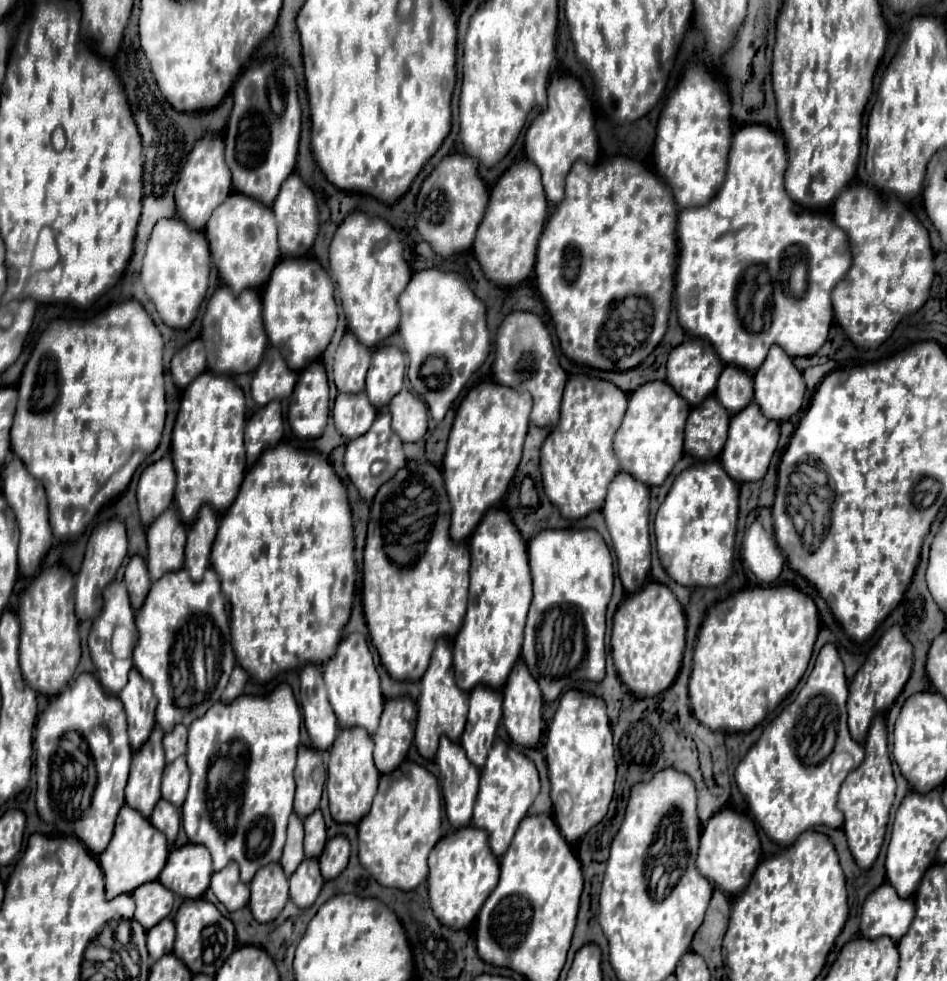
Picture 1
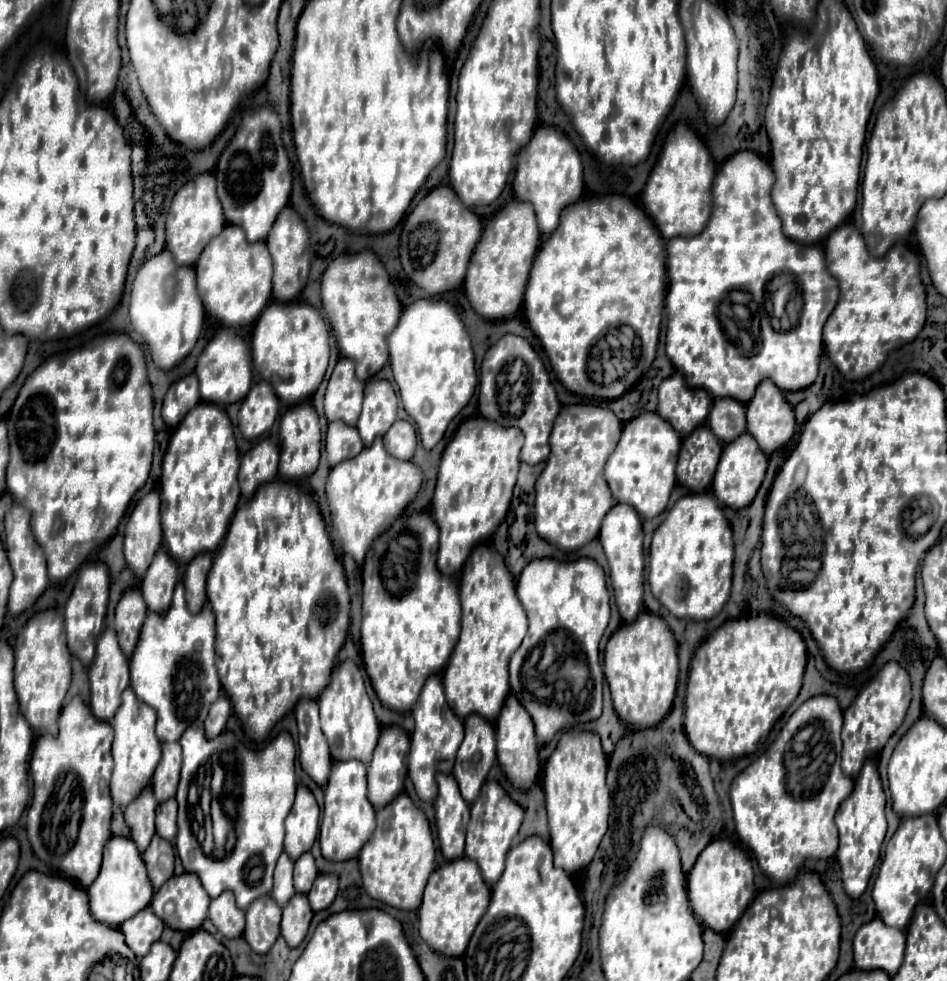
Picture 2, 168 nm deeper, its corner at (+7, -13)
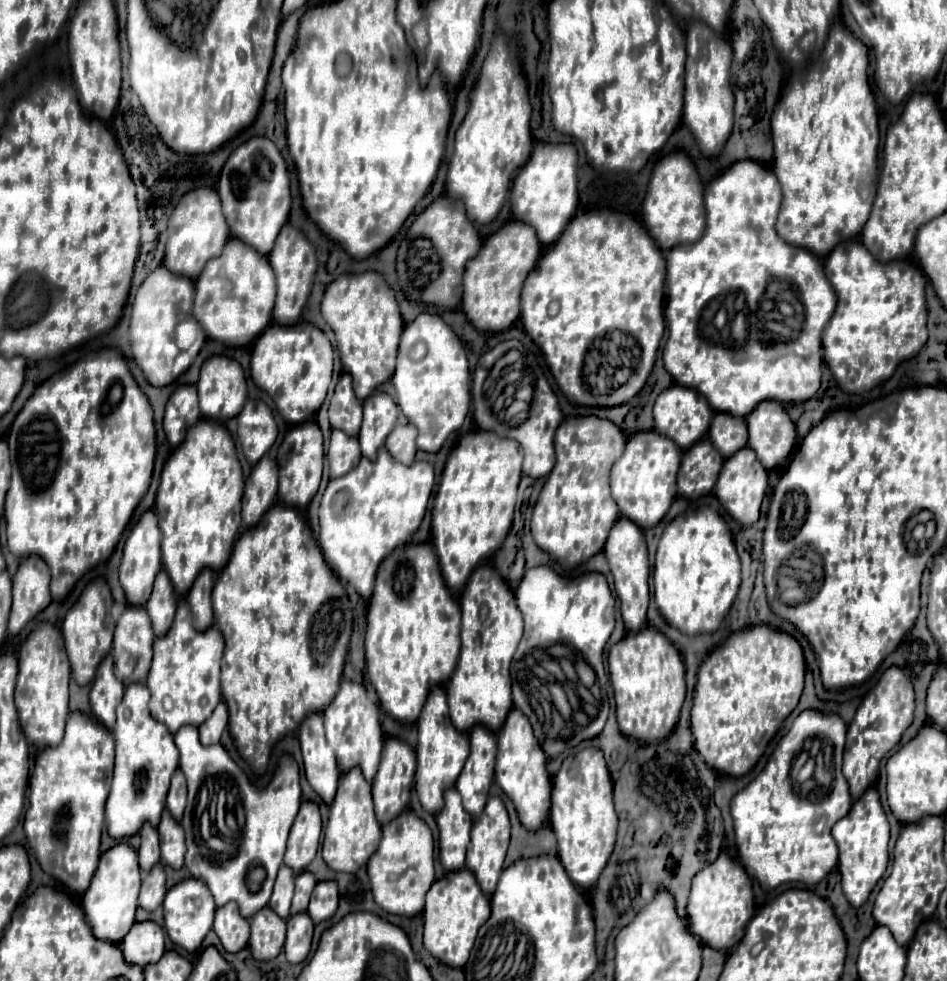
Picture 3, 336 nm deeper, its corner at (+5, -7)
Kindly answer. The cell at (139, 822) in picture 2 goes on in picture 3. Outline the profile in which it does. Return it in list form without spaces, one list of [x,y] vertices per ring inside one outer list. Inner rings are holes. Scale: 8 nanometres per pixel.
[[[144,826],[140,832],[142,844],[138,850],[140,856],[140,870],[148,874],[160,862],[160,846],[158,846],[158,830],[152,826]]]

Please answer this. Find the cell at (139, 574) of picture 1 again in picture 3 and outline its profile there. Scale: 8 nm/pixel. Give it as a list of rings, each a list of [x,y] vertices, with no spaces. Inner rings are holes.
[[[128,606],[116,624],[112,646],[114,674],[124,686],[146,680],[152,664],[152,642],[150,616],[144,608]]]

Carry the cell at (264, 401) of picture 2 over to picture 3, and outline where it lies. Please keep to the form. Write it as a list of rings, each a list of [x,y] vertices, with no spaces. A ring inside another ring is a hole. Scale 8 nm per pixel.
[[[246,402],[238,416],[238,442],[252,466],[272,448],[276,436],[278,428],[270,408],[264,402]]]

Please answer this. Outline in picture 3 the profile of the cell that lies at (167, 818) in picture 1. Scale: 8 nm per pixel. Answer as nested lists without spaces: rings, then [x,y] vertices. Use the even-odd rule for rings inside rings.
[[[158,864],[142,880],[142,890],[140,890],[140,896],[138,896],[138,906],[148,910],[148,912],[154,912],[164,902],[164,896],[166,896],[164,864]]]

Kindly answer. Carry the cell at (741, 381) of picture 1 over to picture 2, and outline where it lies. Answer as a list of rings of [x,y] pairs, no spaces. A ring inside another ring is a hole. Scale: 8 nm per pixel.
[[[720,398],[714,400],[708,426],[718,436],[720,442],[728,444],[742,432],[746,432],[746,416],[744,416],[744,404],[734,398]]]

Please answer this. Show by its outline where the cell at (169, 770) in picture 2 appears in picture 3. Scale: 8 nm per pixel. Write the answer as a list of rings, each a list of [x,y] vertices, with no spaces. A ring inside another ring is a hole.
[[[178,770],[174,774],[166,802],[168,802],[166,806],[168,806],[168,812],[172,814],[172,818],[176,822],[180,822],[182,814],[184,814],[184,808],[186,808],[186,778],[184,778],[182,770]]]

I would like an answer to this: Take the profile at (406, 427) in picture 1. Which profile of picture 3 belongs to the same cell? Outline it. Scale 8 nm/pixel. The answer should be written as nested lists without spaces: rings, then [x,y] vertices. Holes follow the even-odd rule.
[[[398,424],[386,438],[386,450],[400,464],[414,462],[416,456],[416,430],[410,424]]]

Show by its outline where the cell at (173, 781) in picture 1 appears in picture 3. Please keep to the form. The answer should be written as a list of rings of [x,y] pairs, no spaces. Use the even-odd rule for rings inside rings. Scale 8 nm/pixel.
[[[168,810],[162,814],[162,822],[158,826],[160,832],[160,848],[162,848],[162,862],[174,870],[180,870],[184,866],[184,830],[182,826],[170,816]]]

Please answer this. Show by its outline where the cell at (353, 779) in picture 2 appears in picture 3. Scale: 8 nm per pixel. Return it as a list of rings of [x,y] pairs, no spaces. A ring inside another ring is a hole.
[[[352,768],[350,772],[342,774],[336,798],[330,806],[330,820],[324,830],[324,842],[322,842],[324,862],[334,872],[356,874],[362,866],[366,866],[370,856],[378,850],[380,838],[382,838],[382,828],[374,816],[370,784],[364,780],[360,768]]]

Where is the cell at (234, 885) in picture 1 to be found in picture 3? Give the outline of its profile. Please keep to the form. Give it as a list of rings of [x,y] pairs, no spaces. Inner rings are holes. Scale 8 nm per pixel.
[[[228,902],[226,906],[216,910],[214,932],[218,934],[226,952],[234,954],[248,946],[250,926],[248,920],[238,914],[238,906],[234,906],[234,902]]]

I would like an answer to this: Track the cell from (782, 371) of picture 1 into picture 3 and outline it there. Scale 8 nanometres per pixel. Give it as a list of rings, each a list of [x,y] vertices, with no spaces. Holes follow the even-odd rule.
[[[774,400],[760,402],[748,416],[748,446],[756,452],[766,470],[780,466],[792,452],[796,440],[796,428],[782,408]]]

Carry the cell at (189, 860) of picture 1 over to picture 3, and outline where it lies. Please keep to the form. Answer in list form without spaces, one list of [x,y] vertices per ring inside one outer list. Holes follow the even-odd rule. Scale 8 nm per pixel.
[[[188,878],[176,884],[172,890],[168,890],[164,898],[166,932],[174,944],[182,946],[188,952],[196,952],[202,946],[202,940],[212,930],[214,914],[216,914],[216,906],[214,900],[210,898],[210,890],[206,890],[206,886],[202,886],[202,882],[198,882],[196,878]]]

